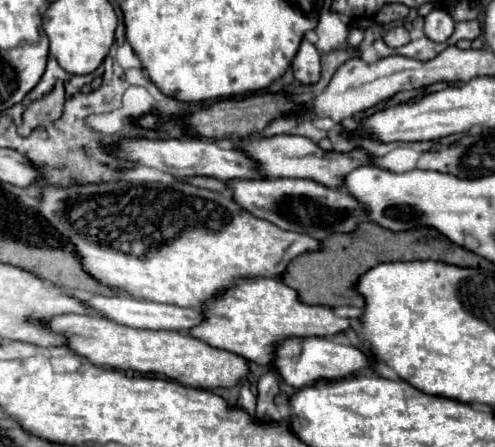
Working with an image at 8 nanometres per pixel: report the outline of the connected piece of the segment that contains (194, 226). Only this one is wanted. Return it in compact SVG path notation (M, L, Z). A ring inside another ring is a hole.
M105 182L71 188L45 188L39 212L49 224L73 240L85 272L95 280L117 288L133 298L151 302L203 308L209 300L221 298L241 278L279 278L285 274L291 260L305 252L321 250L321 242L299 234L281 232L267 220L253 216L241 208L229 190L211 192L191 184L157 184L157 182Z

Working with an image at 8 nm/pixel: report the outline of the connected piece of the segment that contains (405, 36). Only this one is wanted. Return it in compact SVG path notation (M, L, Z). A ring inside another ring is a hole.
M397 26L397 28L387 30L387 34L385 34L383 40L385 40L385 44L389 48L399 48L399 46L405 46L411 38L409 38L409 32L403 26Z

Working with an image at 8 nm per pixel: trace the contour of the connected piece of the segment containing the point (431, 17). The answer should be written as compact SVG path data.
M435 8L425 16L425 36L433 42L449 40L453 28L455 28L455 20L443 8Z

